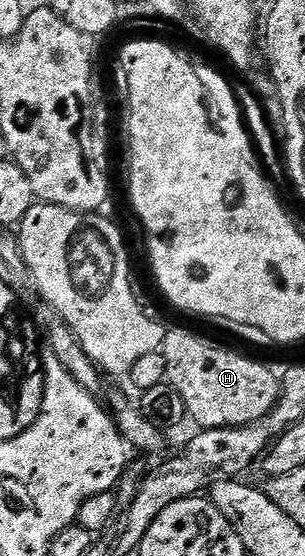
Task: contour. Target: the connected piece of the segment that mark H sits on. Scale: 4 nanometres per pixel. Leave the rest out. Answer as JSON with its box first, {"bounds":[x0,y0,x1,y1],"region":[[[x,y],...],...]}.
{"bounds":[160,327,280,428],"region":[[[170,327],[160,348],[160,356],[166,362],[166,375],[171,387],[176,388],[180,397],[184,397],[187,416],[195,419],[199,428],[207,427],[244,427],[264,418],[278,403],[280,379],[273,375],[262,363],[241,355],[238,351],[229,351],[210,339],[201,339],[194,331],[186,327]]]}

